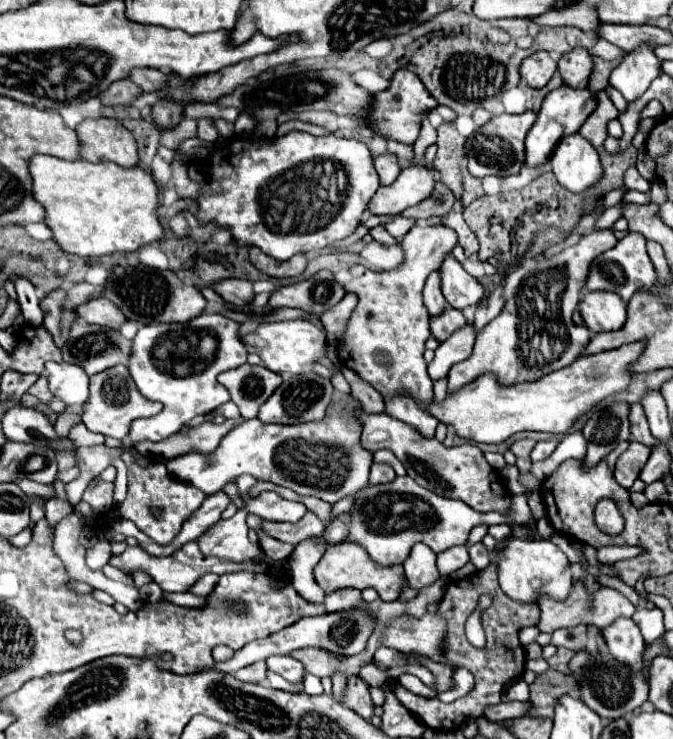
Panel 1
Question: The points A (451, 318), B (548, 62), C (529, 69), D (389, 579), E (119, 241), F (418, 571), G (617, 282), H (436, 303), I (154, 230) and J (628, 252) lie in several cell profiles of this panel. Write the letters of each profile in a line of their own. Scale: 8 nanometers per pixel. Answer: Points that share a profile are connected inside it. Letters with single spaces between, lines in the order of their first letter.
A
B C
D
E I
F
G J
H

